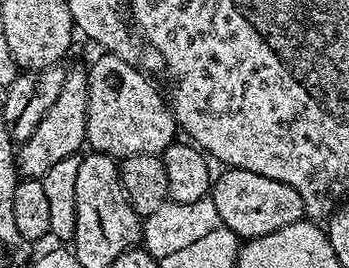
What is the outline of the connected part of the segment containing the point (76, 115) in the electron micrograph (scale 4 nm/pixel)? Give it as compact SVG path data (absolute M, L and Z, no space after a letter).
M88 69L67 70L65 85L54 105L42 116L33 134L19 142L16 149L16 167L24 179L43 179L54 163L77 156L86 145L86 107L88 106Z

